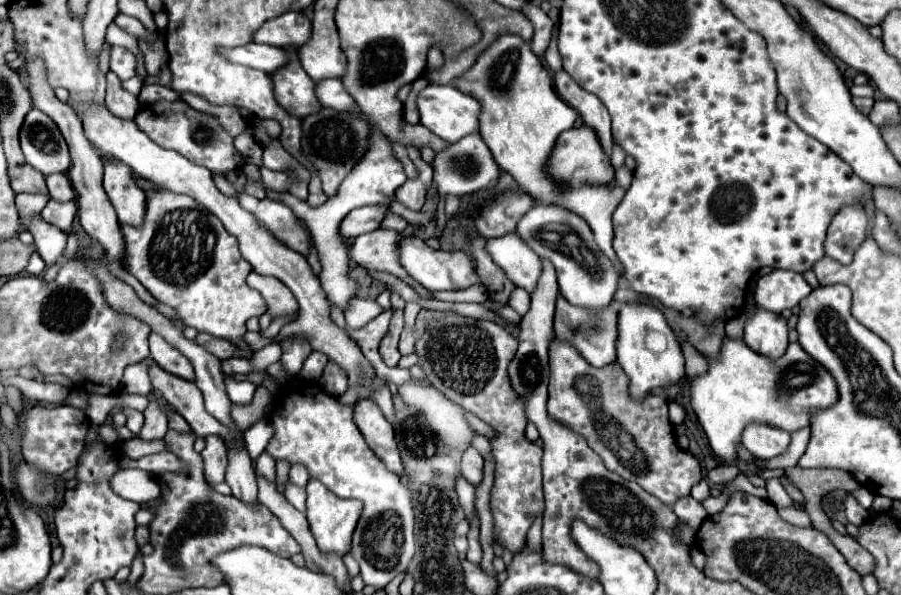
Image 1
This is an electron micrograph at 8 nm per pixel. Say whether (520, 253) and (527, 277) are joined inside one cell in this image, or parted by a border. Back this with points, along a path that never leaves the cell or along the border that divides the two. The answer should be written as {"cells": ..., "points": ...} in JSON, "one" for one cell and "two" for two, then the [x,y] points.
{"cells":"one","points":[[533,278]]}

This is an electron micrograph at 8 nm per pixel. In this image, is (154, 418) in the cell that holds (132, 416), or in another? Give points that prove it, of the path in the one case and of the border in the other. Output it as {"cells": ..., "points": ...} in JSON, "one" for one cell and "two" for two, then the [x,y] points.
{"cells":"two","points":[[139,436],[139,433],[141,432],[144,423],[144,412]]}

